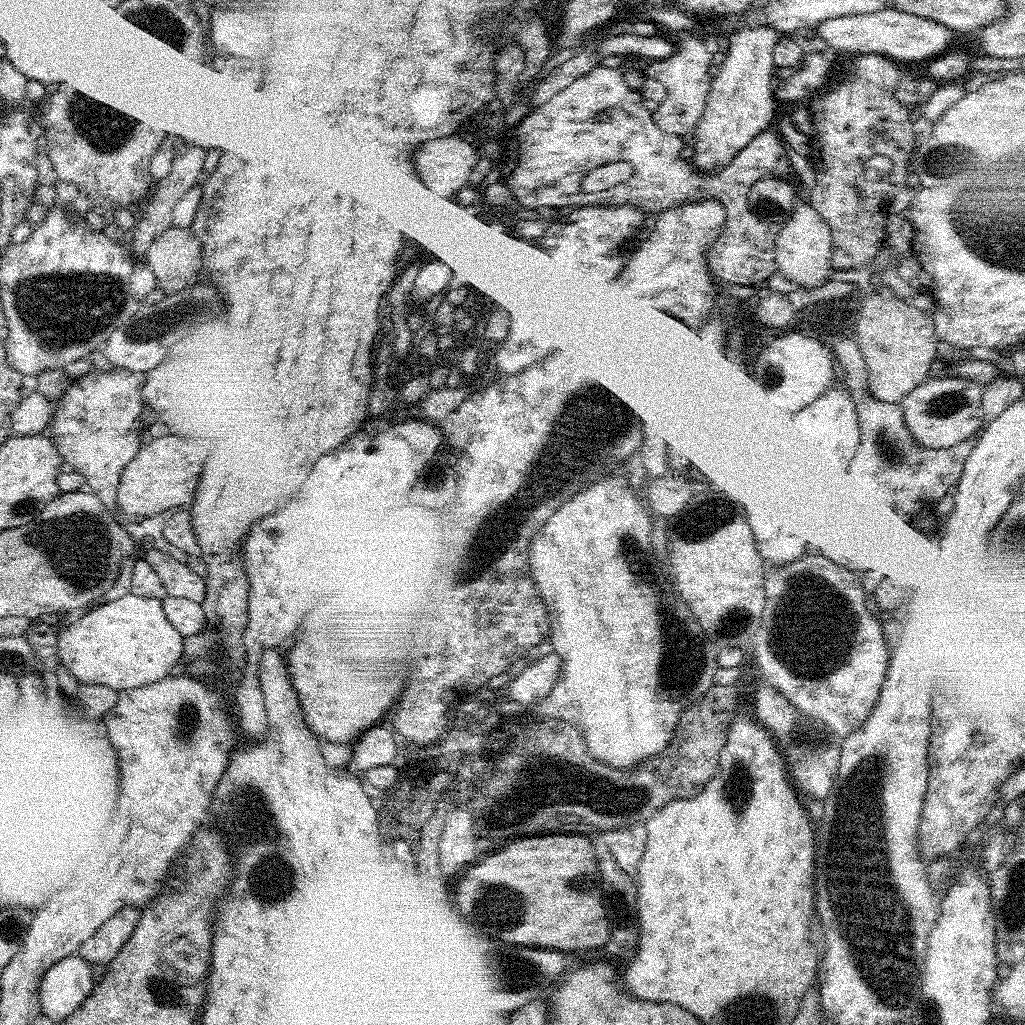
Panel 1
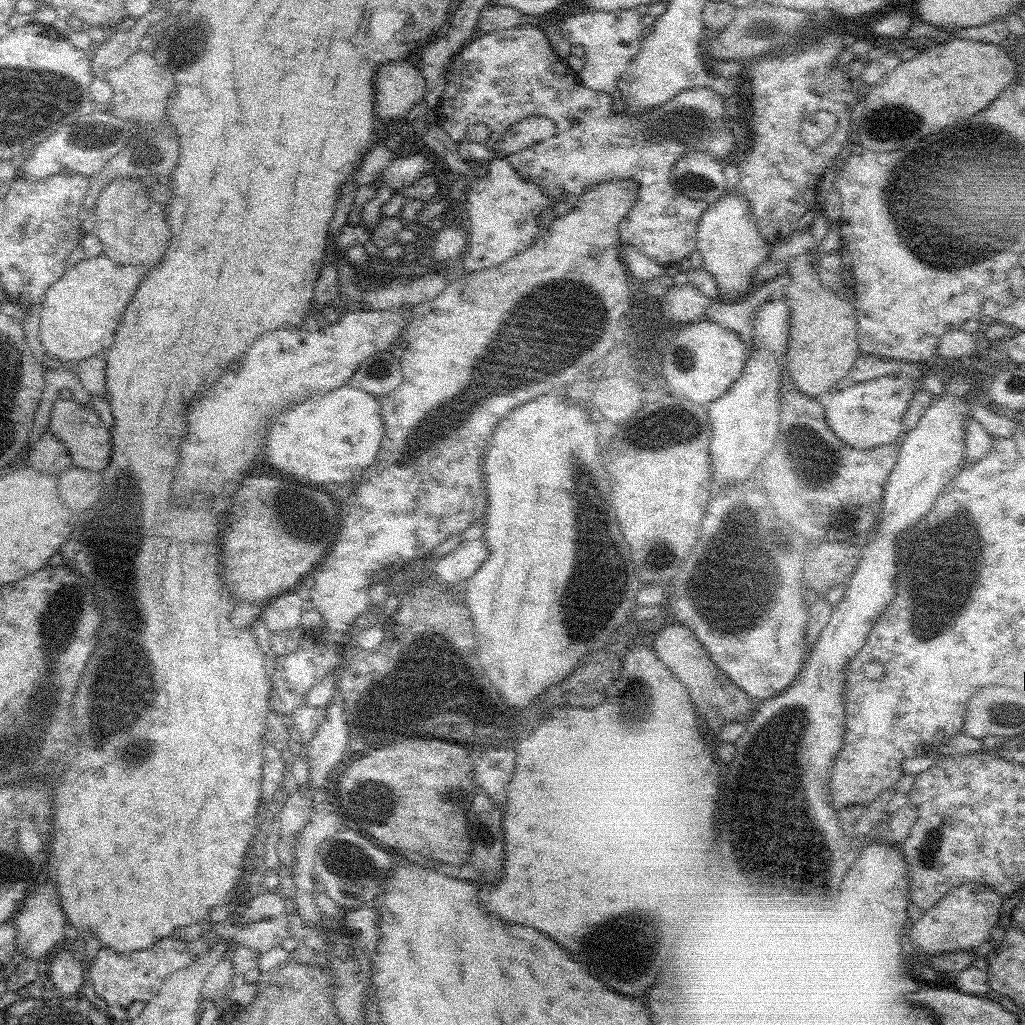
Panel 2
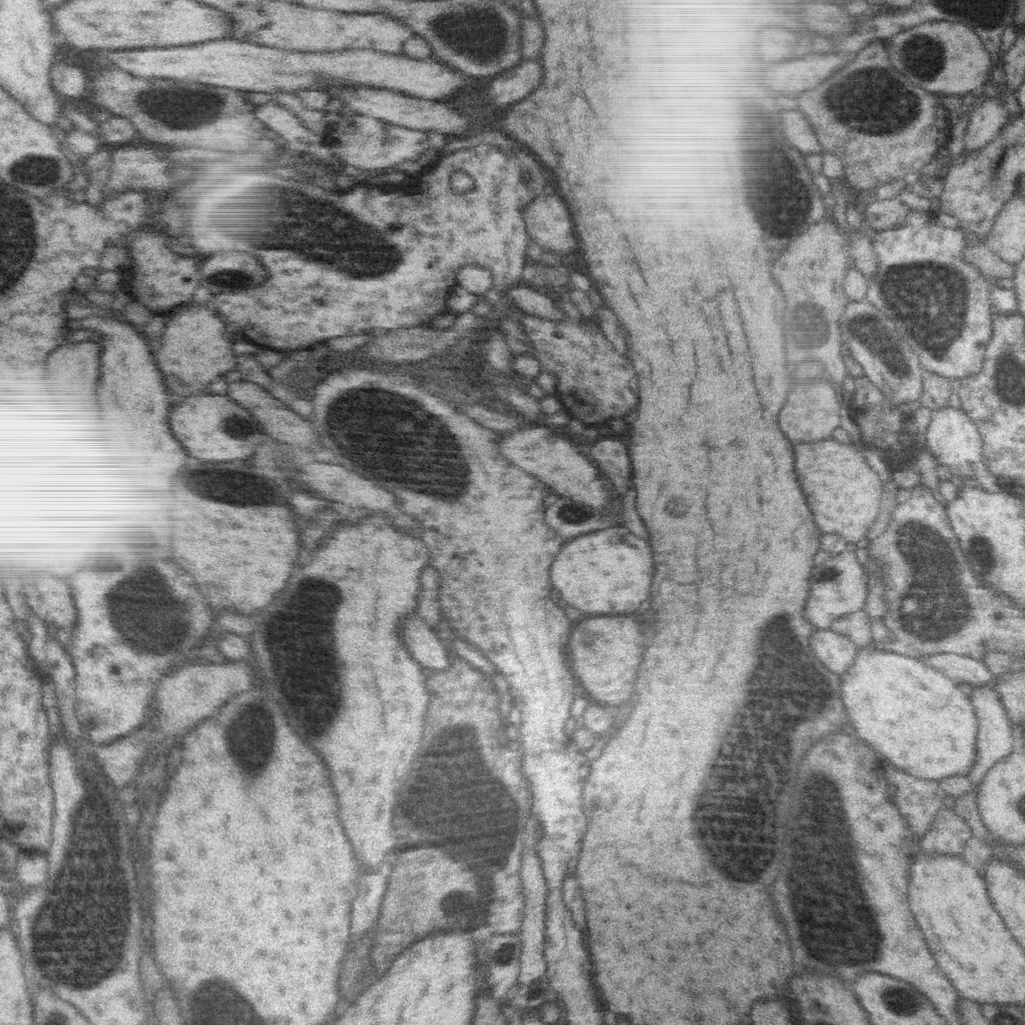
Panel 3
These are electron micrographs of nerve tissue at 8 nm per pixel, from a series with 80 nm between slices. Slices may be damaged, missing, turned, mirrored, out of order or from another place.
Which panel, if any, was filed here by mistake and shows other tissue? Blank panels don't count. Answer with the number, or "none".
none

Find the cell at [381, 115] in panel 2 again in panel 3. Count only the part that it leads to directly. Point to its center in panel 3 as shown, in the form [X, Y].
[551, 223]

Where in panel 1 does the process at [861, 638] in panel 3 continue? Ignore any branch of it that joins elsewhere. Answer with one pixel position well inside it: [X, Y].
[145, 585]

